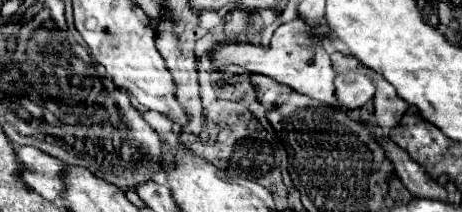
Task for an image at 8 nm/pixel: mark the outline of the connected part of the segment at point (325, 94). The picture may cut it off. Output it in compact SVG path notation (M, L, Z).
M299 20L279 26L273 32L267 46L265 44L249 44L249 42L225 42L223 46L211 50L209 58L217 66L237 64L237 66L247 68L249 72L259 72L259 74L271 76L279 84L285 84L299 94L305 94L327 106L337 106L339 110L345 110L335 98L335 86L333 86L335 70L331 68L329 54L323 48L315 48L315 52L311 54L311 46L307 44L307 40L303 40L303 24L299 24Z

